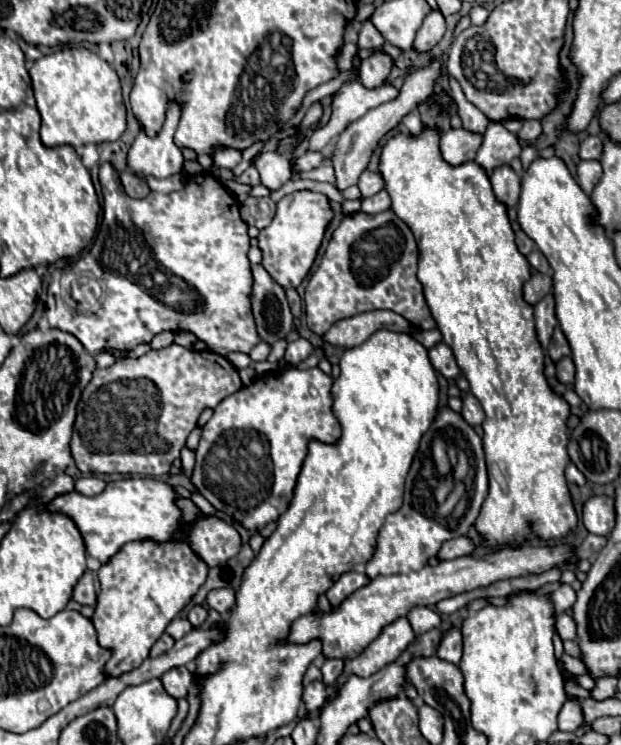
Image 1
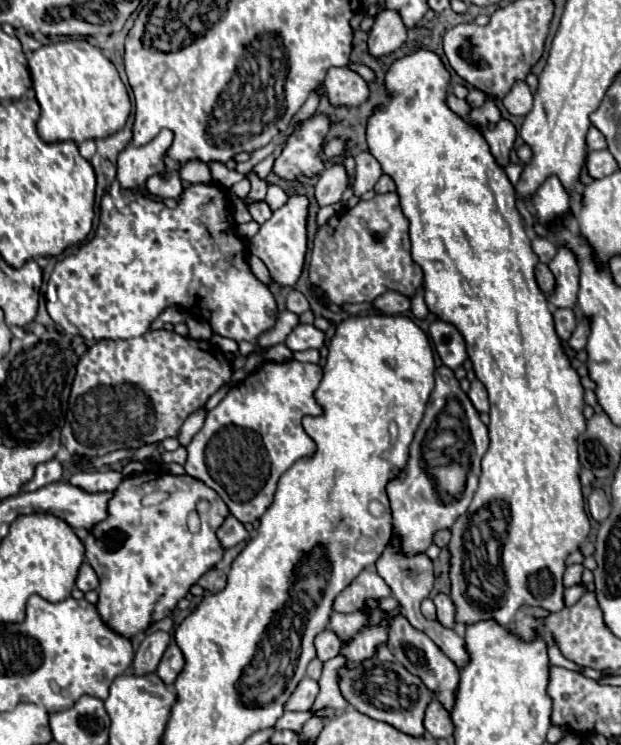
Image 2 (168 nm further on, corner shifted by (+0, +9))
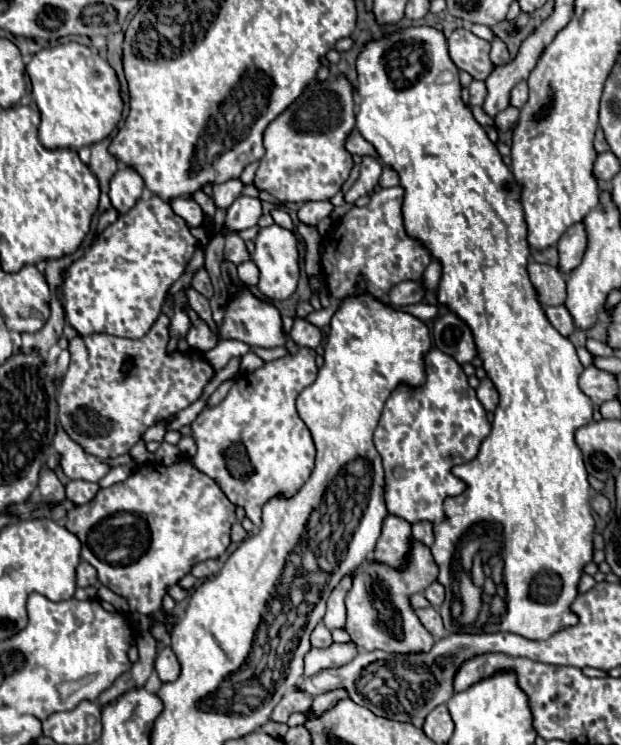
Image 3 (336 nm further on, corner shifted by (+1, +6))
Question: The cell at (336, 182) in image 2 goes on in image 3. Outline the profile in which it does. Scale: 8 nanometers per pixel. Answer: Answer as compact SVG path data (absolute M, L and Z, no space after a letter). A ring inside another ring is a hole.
M308 201L304 205L300 205L298 209L298 219L306 225L316 227L324 217L328 217L332 213L332 203L330 201Z

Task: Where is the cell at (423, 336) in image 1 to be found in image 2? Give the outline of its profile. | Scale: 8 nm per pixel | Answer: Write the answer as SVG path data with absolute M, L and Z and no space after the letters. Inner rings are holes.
M419 288L417 294L411 298L411 312L413 312L413 316L419 318L419 320L427 318L429 310L427 310L427 304L425 304L425 300L423 300L423 288Z

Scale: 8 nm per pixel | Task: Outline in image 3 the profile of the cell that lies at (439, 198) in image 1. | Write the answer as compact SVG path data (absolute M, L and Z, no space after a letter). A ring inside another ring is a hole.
M418 25L418 27L386 27L384 35L378 39L372 39L364 45L364 49L360 51L358 59L356 59L356 71L358 71L358 97L360 97L360 105L358 105L358 113L356 113L356 123L358 123L358 131L360 135L370 141L376 151L378 157L390 165L392 169L398 171L400 175L400 185L406 189L404 195L404 225L406 225L406 233L412 237L418 237L430 251L432 257L438 259L442 263L442 277L438 283L438 301L446 307L450 307L452 313L456 313L462 321L468 323L468 327L474 333L474 341L478 347L478 355L484 363L484 369L488 373L488 377L492 379L492 383L496 385L498 393L500 393L500 403L494 411L494 421L492 421L492 431L490 435L482 441L480 451L476 455L476 459L464 463L464 465L456 465L452 467L452 473L462 479L466 483L466 491L462 491L462 495L450 497L444 503L444 511L446 511L446 519L434 523L434 545L430 547L438 567L440 567L440 575L438 581L446 587L446 599L442 603L442 607L438 607L438 613L442 615L444 627L448 633L498 633L498 631L510 631L510 633L518 633L526 639L548 639L550 635L554 635L556 631L562 631L566 627L574 627L578 623L578 615L574 615L574 611L570 609L572 601L578 597L578 581L584 573L584 565L592 561L594 555L594 543L592 543L592 535L594 535L594 517L592 517L592 509L590 509L590 483L588 483L588 473L584 467L584 459L582 459L582 451L578 449L576 441L574 441L574 431L582 425L588 425L592 421L592 401L580 391L578 387L578 377L584 371L574 345L570 343L570 339L562 337L546 319L544 309L536 297L536 289L532 287L528 273L526 273L526 265L530 259L530 247L526 241L526 221L524 221L524 211L520 205L520 191L514 185L512 173L510 169L502 163L502 157L496 149L496 145L488 139L486 131L482 129L482 125L474 119L470 105L466 105L462 101L462 85L460 85L460 71L458 67L454 67L454 61L448 55L448 47L446 47L446 37L440 29L430 27L430 25ZM466 547L474 547L476 551L488 551L490 559L488 565L492 569L492 581L496 585L496 595L492 597L492 613L480 613L480 617L470 623L470 625L460 625L458 619L452 617L452 605L454 605L454 593L452 593L452 567L458 561L458 567Z

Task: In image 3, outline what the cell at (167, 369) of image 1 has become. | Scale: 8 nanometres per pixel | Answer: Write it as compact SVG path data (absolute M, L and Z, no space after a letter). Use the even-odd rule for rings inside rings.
M160 313L152 329L142 337L142 339L106 339L112 335L98 333L98 335L76 335L70 339L68 351L70 351L70 365L68 371L60 383L60 399L58 399L58 417L60 425L64 431L80 443L80 447L96 455L100 459L114 459L124 453L128 453L138 437L144 435L148 427L158 423L160 419L166 419L168 415L180 413L184 407L188 407L192 401L196 401L204 389L204 385L212 379L214 369L208 365L208 361L198 353L198 351L188 351L188 353L174 353L166 355L166 345L168 345L168 325L170 317ZM126 359L134 359L134 367L130 373L122 373L122 363Z

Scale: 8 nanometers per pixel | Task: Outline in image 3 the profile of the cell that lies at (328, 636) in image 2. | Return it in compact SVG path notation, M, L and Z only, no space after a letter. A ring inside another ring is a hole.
M318 623L316 629L312 631L310 641L312 641L312 647L328 647L332 643L332 635L330 635L330 631L322 623Z

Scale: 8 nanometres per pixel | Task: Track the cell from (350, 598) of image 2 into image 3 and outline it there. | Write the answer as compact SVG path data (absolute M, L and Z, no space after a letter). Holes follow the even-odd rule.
M346 575L338 587L330 593L328 597L328 609L324 615L324 625L328 629L336 629L336 627L344 627L346 623L346 607L344 607L344 597L348 593L348 589L352 587L352 579L350 575Z

